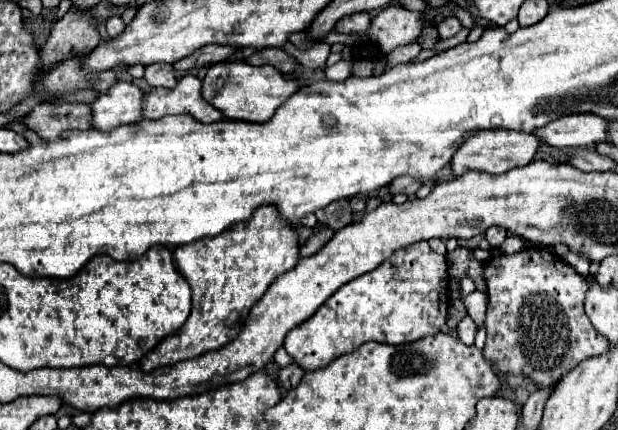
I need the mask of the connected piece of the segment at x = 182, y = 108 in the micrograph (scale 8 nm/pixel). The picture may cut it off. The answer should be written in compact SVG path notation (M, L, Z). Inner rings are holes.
M192 74L178 80L176 88L150 88L144 94L142 118L158 120L168 114L190 114L194 120L210 124L222 120L222 114L212 108L200 94L200 80Z

